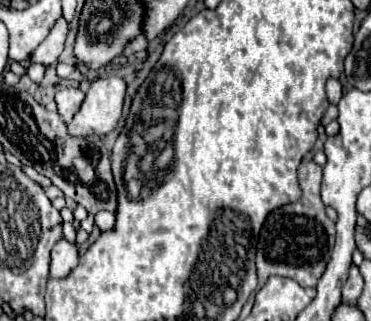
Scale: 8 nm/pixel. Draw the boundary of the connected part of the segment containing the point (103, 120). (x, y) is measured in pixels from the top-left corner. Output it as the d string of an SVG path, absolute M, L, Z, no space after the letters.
M99 77L91 83L79 113L67 123L71 137L83 139L105 135L115 129L125 97L125 81L121 77Z

